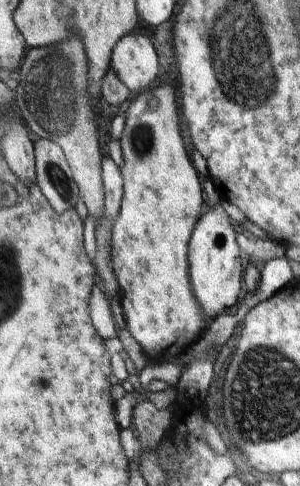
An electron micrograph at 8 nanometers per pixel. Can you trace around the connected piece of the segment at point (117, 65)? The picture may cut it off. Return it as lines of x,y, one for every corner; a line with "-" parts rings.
124,35
112,49
110,67
130,91
142,93
142,89
154,81
158,73
158,57
150,35

